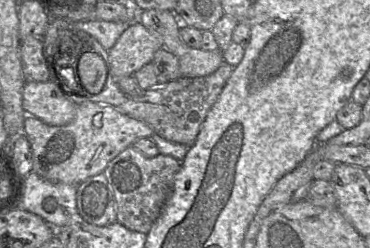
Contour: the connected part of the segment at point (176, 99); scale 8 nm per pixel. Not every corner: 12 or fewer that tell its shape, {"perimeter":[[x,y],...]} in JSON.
{"perimeter":[[80,30],[108,66],[104,89],[76,105],[114,106],[164,139],[189,147],[234,69],[181,77],[130,97],[109,70],[108,50]]}

